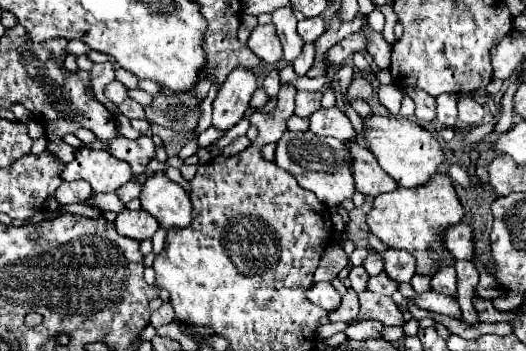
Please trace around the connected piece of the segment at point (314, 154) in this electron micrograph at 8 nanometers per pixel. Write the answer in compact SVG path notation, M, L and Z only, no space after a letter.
M286 131L282 139L278 141L276 147L276 159L278 167L290 171L302 187L308 191L316 193L316 197L334 207L344 203L346 199L352 199L356 193L354 187L354 175L352 175L352 159L350 159L350 149L346 143L334 139L334 137L320 137L312 135L312 131L306 133L296 133L296 131Z

